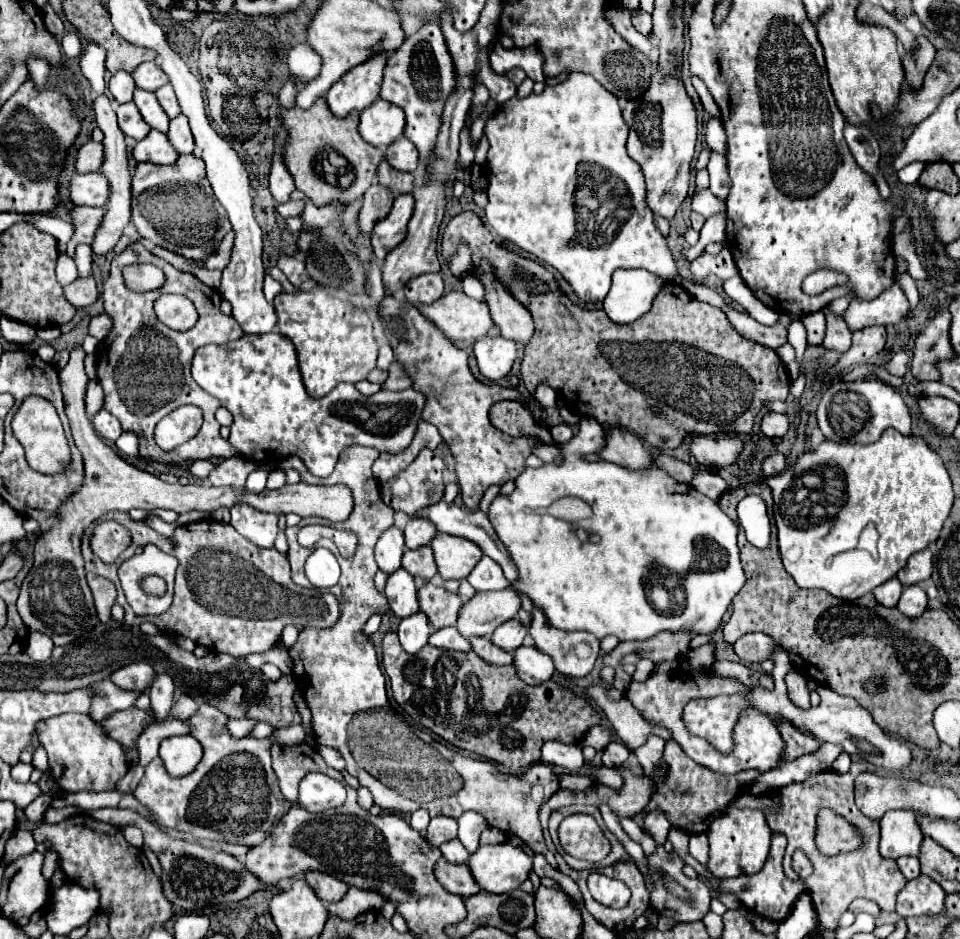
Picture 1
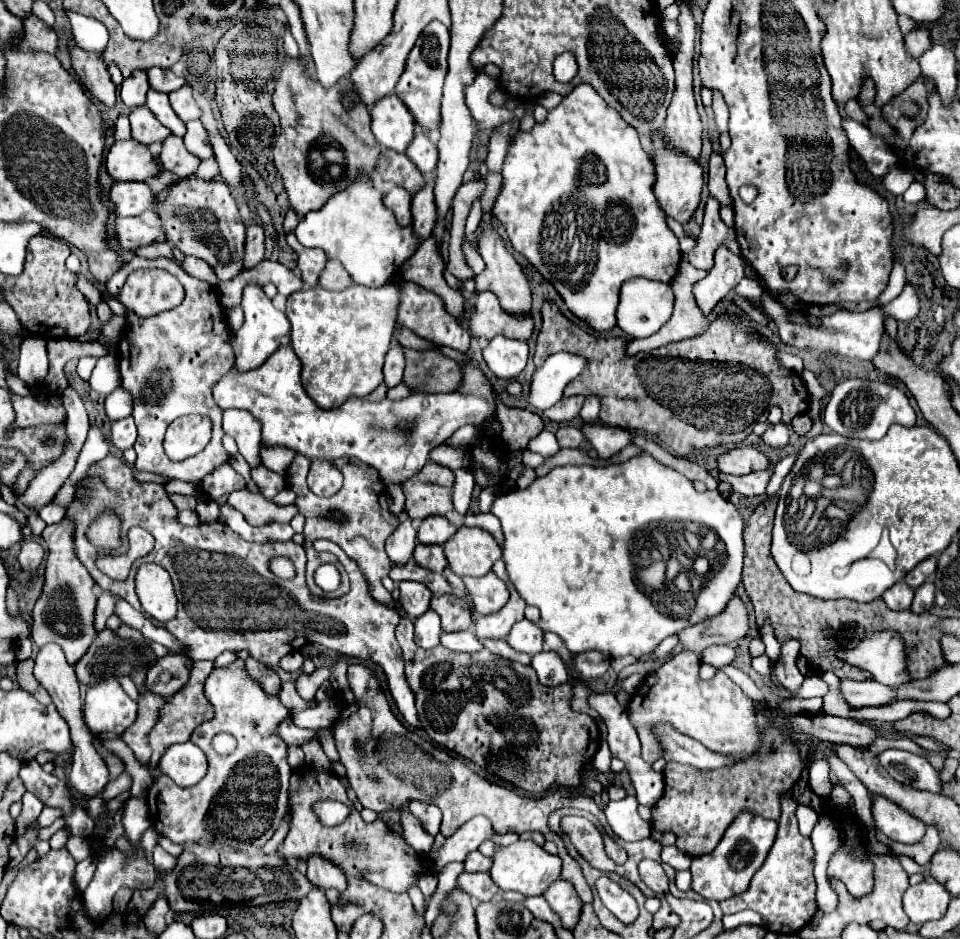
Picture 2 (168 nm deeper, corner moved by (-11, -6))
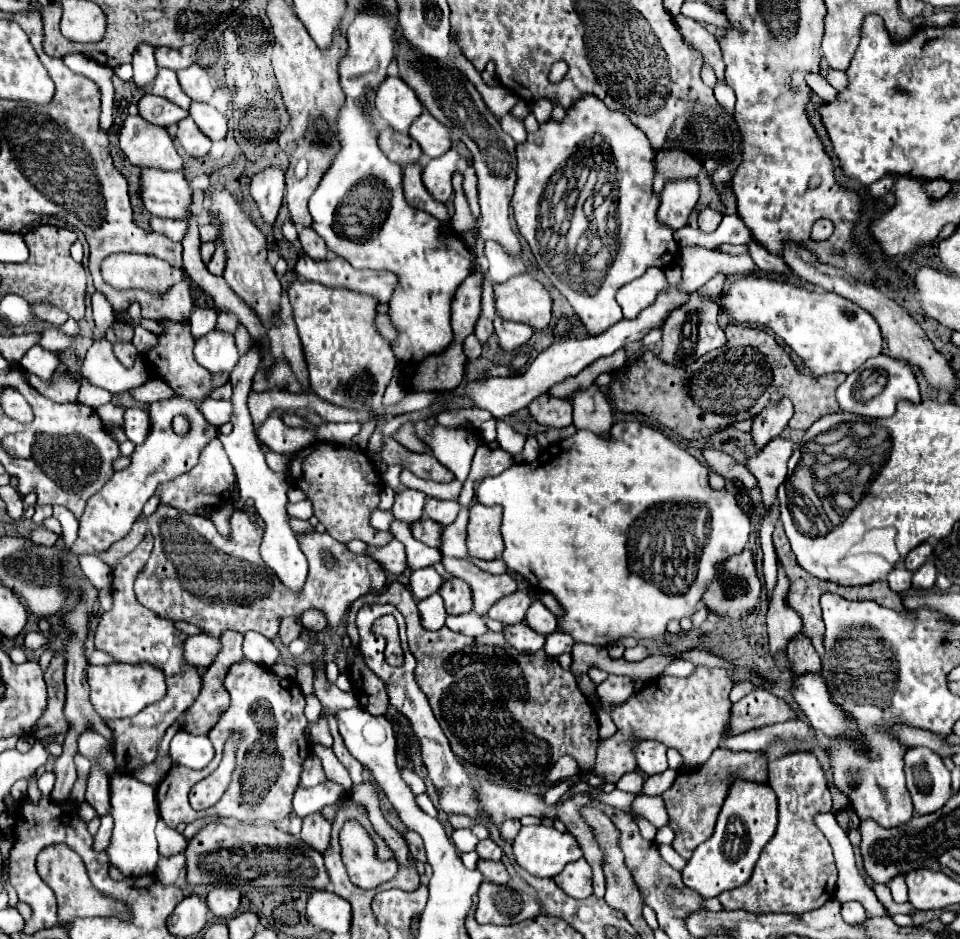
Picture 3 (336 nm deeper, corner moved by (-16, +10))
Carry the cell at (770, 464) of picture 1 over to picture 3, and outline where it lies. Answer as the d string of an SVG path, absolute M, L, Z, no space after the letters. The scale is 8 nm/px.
M704 448L702 456L704 456L706 464L710 466L710 470L716 472L716 474L720 474L724 480L740 480L746 488L754 488L756 486L756 478L752 476L752 472L746 466L738 464L726 452Z

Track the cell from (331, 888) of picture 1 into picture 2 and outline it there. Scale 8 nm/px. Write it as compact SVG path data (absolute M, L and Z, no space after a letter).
M315 856L315 860L309 860L307 866L309 866L307 868L307 878L311 880L311 884L315 884L323 890L335 888L339 892L343 892L347 888L347 878L329 860L319 860L319 856Z

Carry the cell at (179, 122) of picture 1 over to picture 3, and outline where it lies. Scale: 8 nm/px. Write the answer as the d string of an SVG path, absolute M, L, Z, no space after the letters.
M192 102L190 104L190 116L194 118L196 126L210 138L210 140L222 140L226 136L226 116L220 114L216 108L204 102Z

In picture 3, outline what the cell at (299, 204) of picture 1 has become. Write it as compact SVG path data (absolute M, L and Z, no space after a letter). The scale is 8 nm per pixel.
M302 228L298 240L300 240L300 244L302 244L302 248L304 248L304 252L308 256L312 256L316 260L324 260L326 258L328 248L326 248L324 240L320 240L320 236L316 236L316 232L312 228Z

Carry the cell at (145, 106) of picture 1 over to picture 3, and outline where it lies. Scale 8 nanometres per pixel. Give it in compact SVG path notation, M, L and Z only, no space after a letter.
M160 70L158 76L154 78L154 82L150 84L150 90L154 96L164 96L168 98L170 102L178 104L180 108L188 110L190 108L190 98L184 94L184 90L180 88L178 84L178 78L176 78L176 72L174 70Z

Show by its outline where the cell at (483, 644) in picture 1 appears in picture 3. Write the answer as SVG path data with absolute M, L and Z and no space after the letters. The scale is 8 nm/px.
M524 622L514 624L514 626L506 626L504 628L504 636L518 652L524 652L524 654L538 652L540 648L544 648L544 642L546 642L546 636L534 632Z

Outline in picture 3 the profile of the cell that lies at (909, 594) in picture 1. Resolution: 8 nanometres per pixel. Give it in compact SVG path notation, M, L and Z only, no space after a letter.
M926 562L922 568L918 568L912 576L912 588L916 590L930 590L936 584L936 568L932 562Z

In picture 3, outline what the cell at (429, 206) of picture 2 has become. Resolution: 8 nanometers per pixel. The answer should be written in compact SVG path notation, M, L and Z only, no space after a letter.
M448 150L444 156L434 158L434 160L426 162L426 166L424 166L424 172L422 172L424 186L440 202L446 202L452 194L452 174L456 172L458 158L460 156L456 150Z

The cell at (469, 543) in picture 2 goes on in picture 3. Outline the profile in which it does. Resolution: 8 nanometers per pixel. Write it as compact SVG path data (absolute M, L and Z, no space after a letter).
M474 504L470 508L470 524L468 524L468 554L480 560L496 560L502 558L504 542L500 536L502 508L500 506L484 506Z

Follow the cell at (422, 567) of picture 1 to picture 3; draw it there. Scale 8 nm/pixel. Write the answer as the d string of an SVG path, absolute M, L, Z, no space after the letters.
M422 516L418 522L410 524L410 532L416 540L424 542L426 546L432 548L440 548L440 534L442 534L442 526L436 524L434 520L428 520L426 516Z

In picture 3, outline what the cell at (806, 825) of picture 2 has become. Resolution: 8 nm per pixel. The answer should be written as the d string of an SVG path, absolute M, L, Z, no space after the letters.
M820 814L820 816L816 816L816 826L820 828L820 832L824 832L824 836L828 838L828 842L834 850L836 868L838 868L836 898L840 902L856 900L864 906L864 910L868 914L884 916L886 908L880 904L876 894L864 884L864 880L856 868L856 860L854 860L854 852L852 852L848 834L838 826L836 818L832 814Z

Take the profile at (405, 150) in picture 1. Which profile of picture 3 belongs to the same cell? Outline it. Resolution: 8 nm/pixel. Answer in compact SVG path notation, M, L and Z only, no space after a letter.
M422 112L410 126L410 136L428 158L438 158L450 150L450 132L428 112Z

